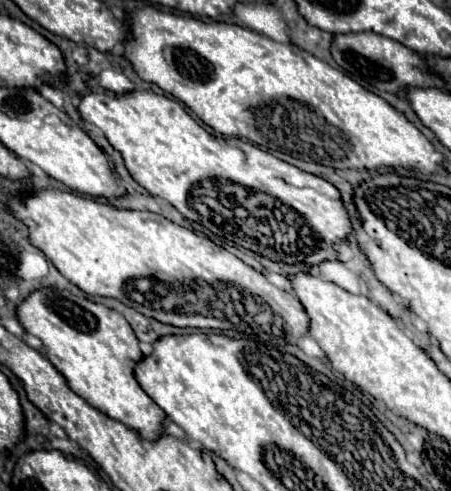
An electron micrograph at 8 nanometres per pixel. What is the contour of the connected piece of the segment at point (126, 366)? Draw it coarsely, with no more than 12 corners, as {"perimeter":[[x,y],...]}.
{"perimeter":[[35,290],[21,326],[69,388],[143,440],[165,412],[135,380],[129,322]]}

